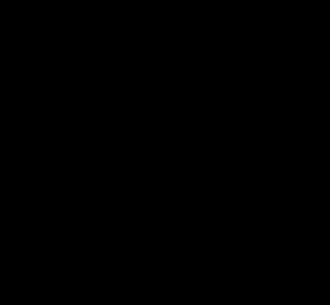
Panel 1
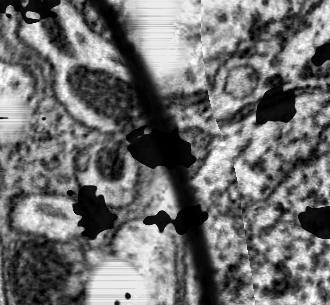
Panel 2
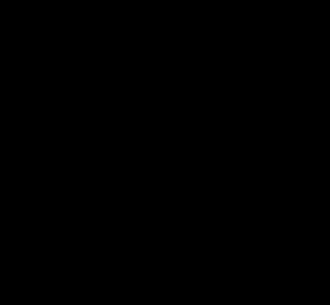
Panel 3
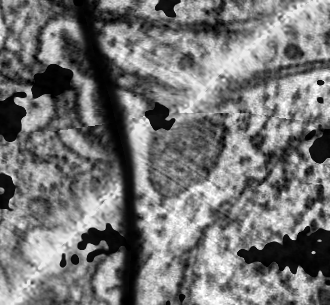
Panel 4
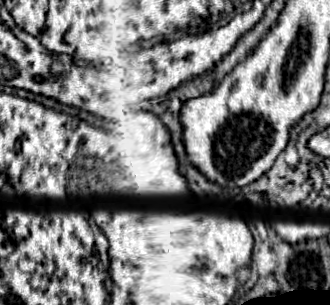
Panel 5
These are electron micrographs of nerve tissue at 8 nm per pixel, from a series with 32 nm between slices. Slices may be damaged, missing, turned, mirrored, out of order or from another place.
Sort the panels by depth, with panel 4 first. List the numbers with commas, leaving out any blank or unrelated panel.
4, 2, 5

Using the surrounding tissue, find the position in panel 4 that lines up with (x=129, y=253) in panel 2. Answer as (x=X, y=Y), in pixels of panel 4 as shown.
(x=106, y=288)

